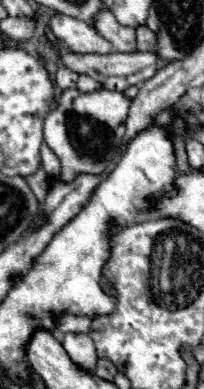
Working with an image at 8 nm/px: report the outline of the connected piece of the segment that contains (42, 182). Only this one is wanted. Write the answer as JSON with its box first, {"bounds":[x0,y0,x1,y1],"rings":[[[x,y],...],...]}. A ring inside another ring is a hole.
{"bounds":[25,168,49,196],"rings":[[[39,168],[33,176],[27,176],[25,180],[27,180],[27,184],[33,188],[35,196],[47,196],[47,190],[49,190],[49,178],[47,178],[47,174],[43,172],[43,168]]]}

